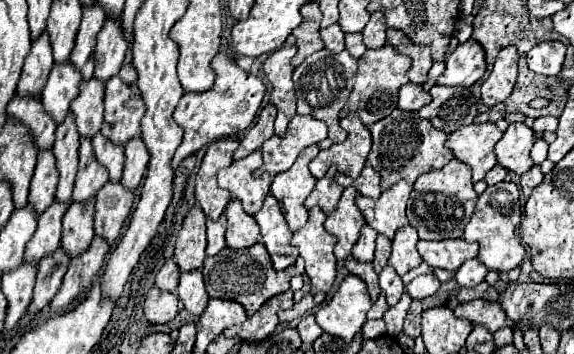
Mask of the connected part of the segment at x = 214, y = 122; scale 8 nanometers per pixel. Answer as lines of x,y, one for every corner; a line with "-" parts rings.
217,54
211,62
211,68
215,72
215,84
211,90
207,92
185,92
183,98
179,100
179,106
173,112
175,122
185,130
183,134
183,142
177,148
175,156
173,156
173,170
179,168
179,164
195,154
197,150
201,150
205,144
211,144
223,136
231,136
237,134
245,128
251,126
251,122
255,120
255,114
261,106
263,94
265,94
265,84
255,78
249,72
243,72
233,58
225,56
225,54

